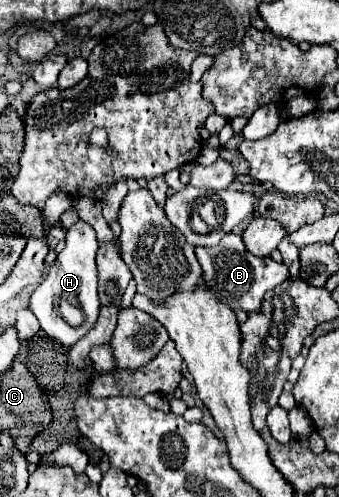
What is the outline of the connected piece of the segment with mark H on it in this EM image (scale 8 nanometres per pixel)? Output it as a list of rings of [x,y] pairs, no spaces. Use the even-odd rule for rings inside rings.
[[[75,222],[67,230],[67,244],[59,252],[57,260],[51,264],[47,278],[35,288],[35,292],[29,298],[29,308],[35,314],[35,318],[41,324],[41,330],[57,340],[61,346],[73,346],[77,340],[81,340],[97,322],[99,316],[99,298],[97,298],[97,264],[95,256],[99,250],[99,242],[95,238],[95,230],[87,222]],[[63,304],[73,306],[81,312],[81,324],[73,326],[63,316]]]

